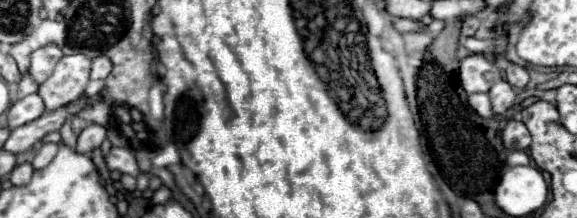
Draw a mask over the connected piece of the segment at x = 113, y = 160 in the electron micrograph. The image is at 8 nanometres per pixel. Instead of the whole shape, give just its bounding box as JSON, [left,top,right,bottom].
[106,148,140,178]

